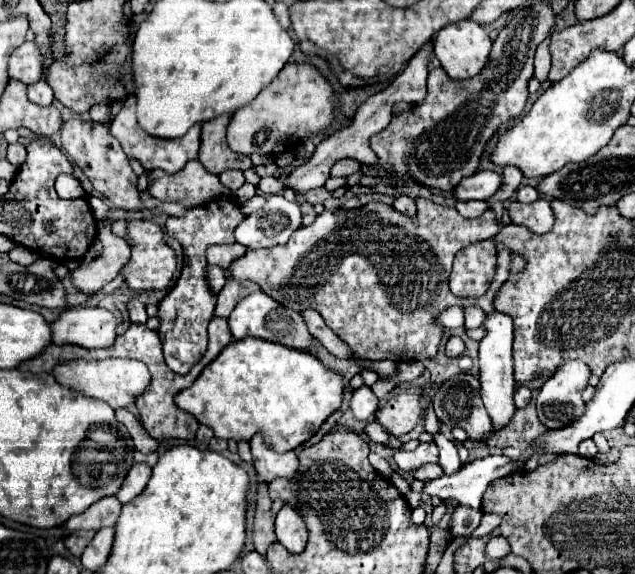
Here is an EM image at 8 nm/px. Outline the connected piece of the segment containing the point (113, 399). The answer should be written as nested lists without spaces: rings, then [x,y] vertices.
[[[105,358],[105,360],[73,360],[65,364],[57,364],[53,376],[63,386],[81,392],[87,398],[101,400],[109,404],[113,410],[127,408],[135,404],[135,400],[145,392],[151,384],[151,372],[145,364],[137,360],[123,360],[123,358]]]

